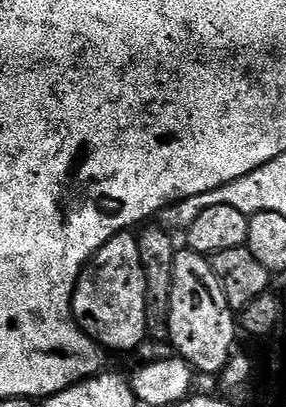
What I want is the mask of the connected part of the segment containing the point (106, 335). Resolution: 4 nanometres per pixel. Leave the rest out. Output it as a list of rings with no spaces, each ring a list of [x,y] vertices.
[[[122,231],[109,241],[105,241],[105,245],[101,245],[101,249],[80,273],[75,286],[75,296],[71,298],[71,312],[75,314],[79,328],[108,352],[135,351],[143,342],[148,342],[145,309],[146,279],[139,241],[131,231]]]

